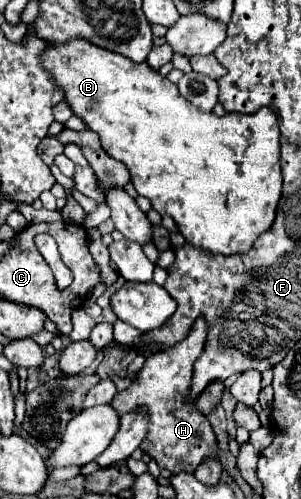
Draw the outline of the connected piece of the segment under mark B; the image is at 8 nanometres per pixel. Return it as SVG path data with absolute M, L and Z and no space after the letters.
M83 41L51 45L43 53L43 65L55 73L73 113L99 133L103 149L129 167L137 193L147 197L161 215L171 215L187 243L221 255L241 255L249 253L259 235L271 229L281 199L279 121L271 107L261 107L251 115L225 113L217 117L215 113L199 113L193 103L179 95L175 83L151 71L145 63L131 63L123 55Z

